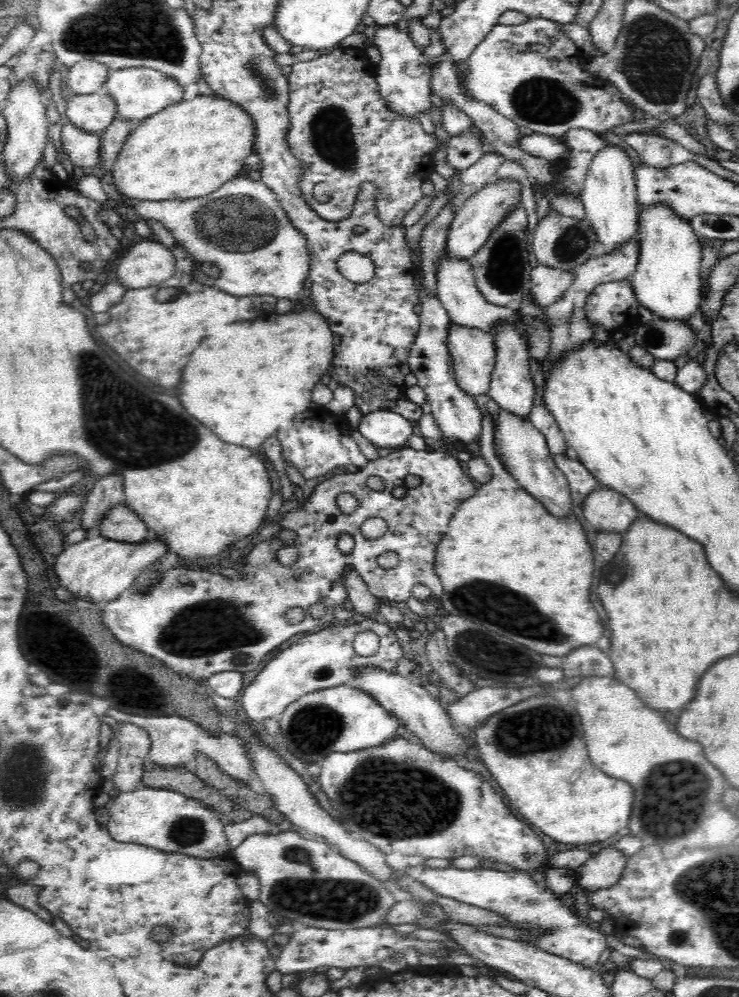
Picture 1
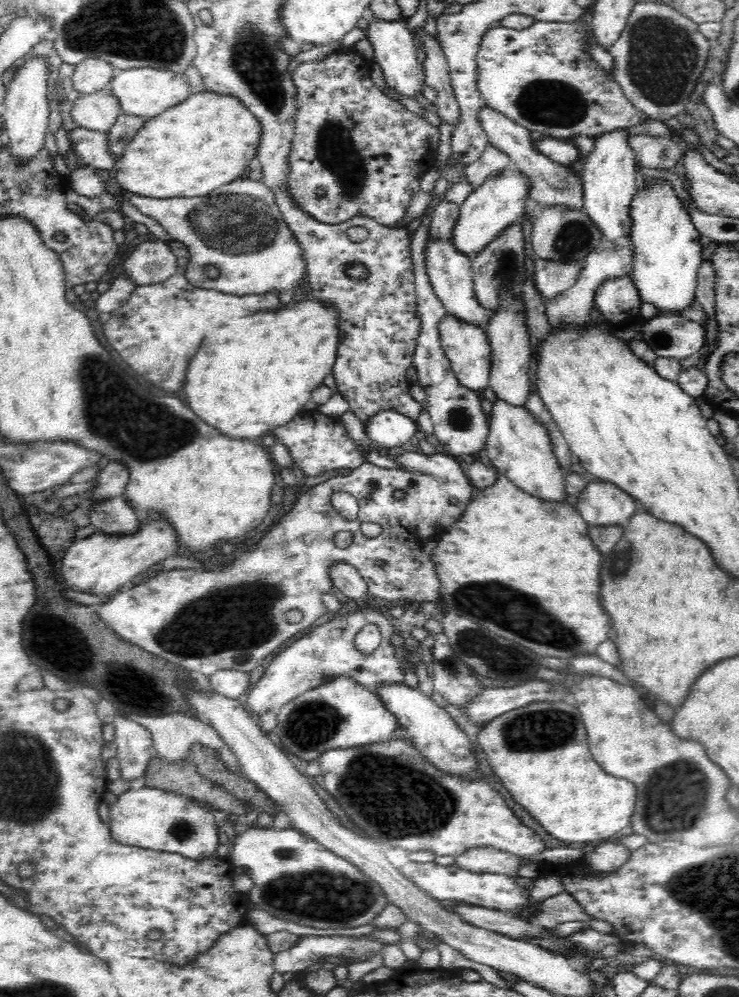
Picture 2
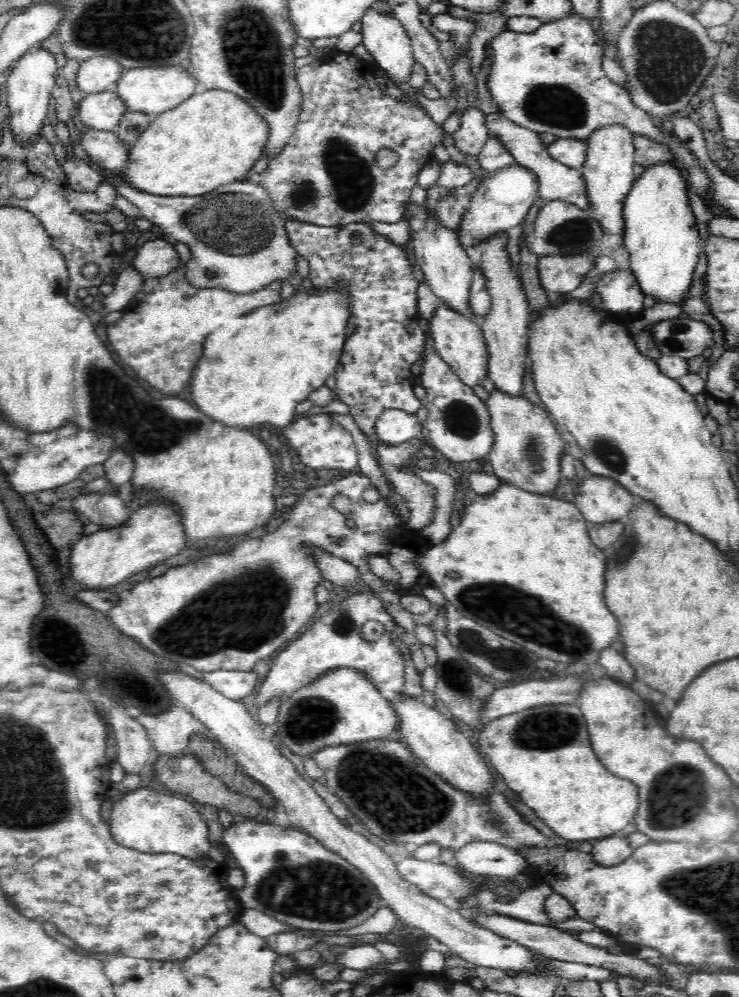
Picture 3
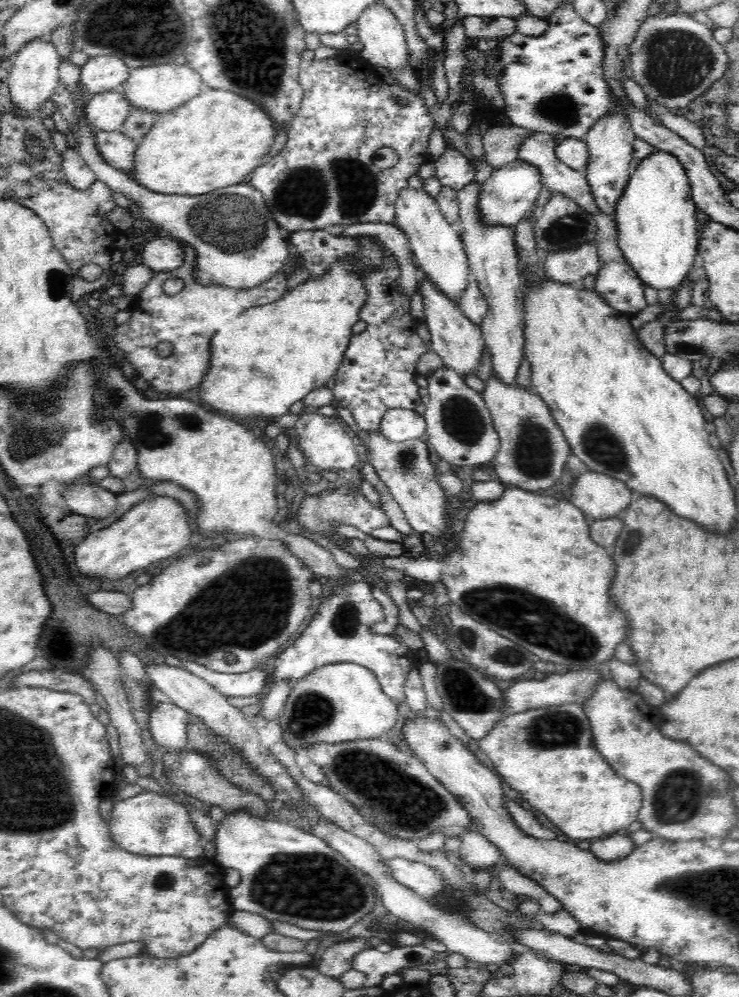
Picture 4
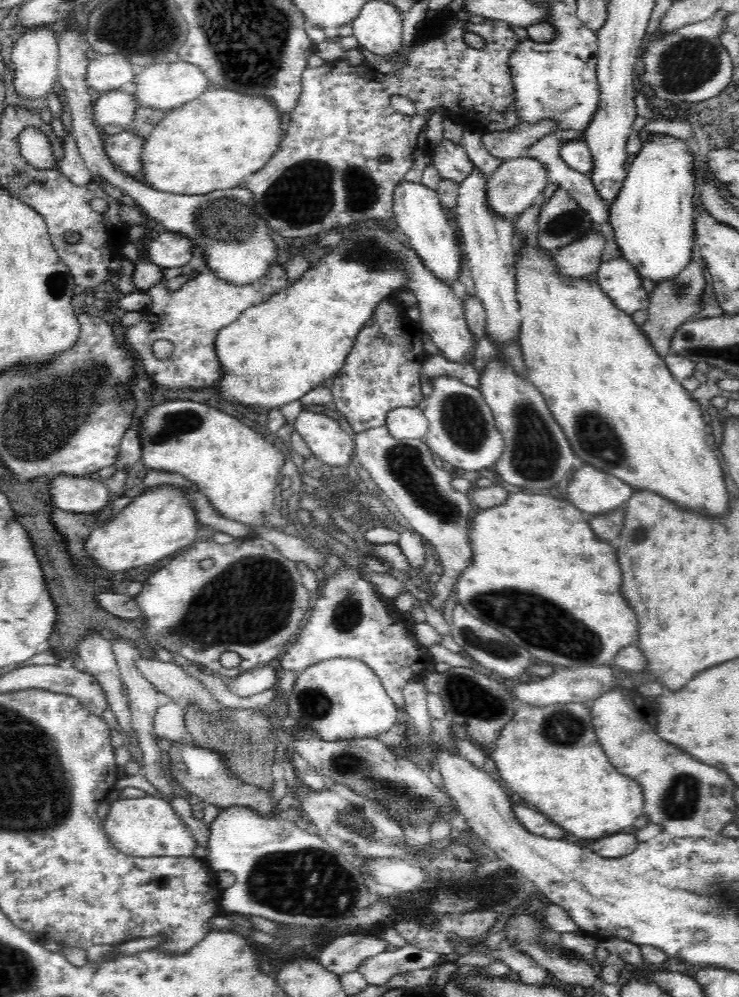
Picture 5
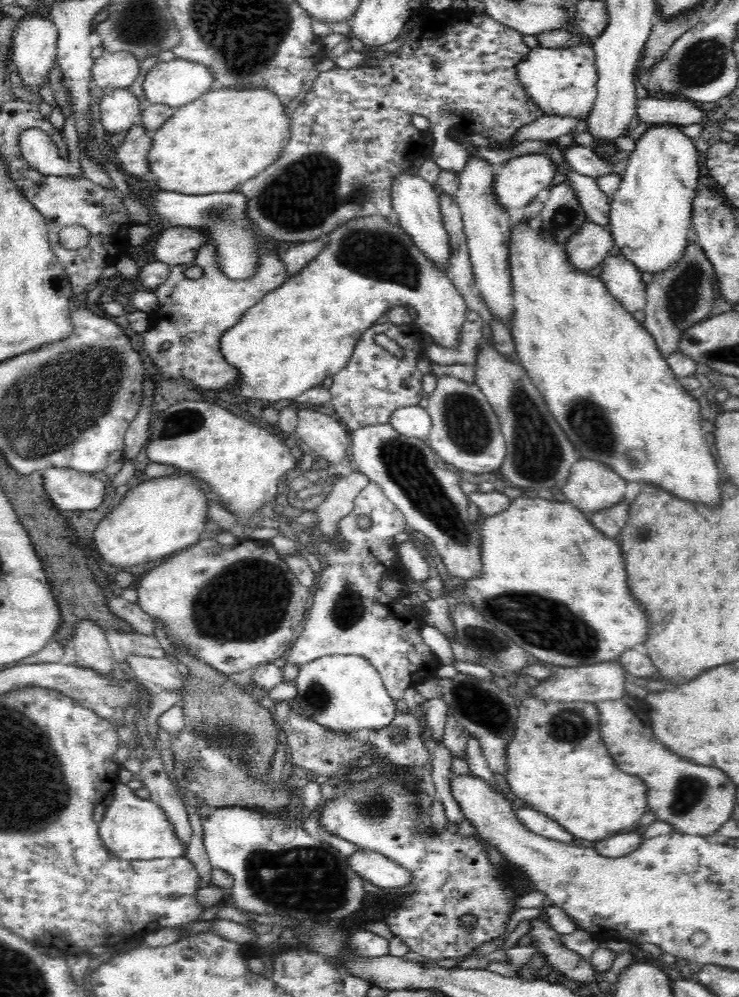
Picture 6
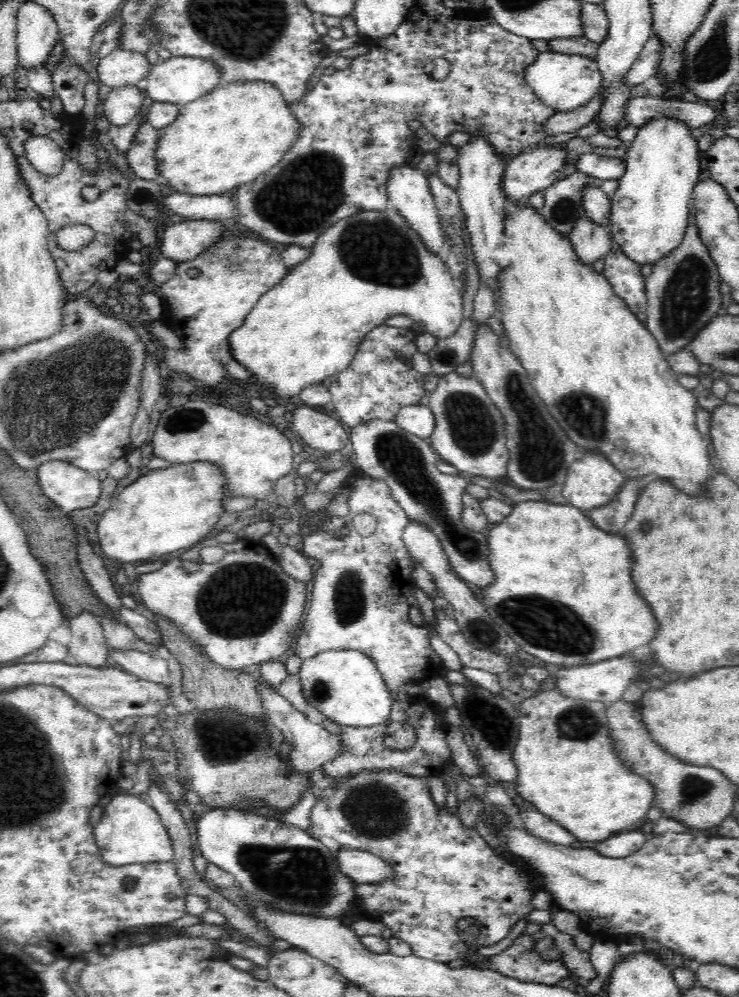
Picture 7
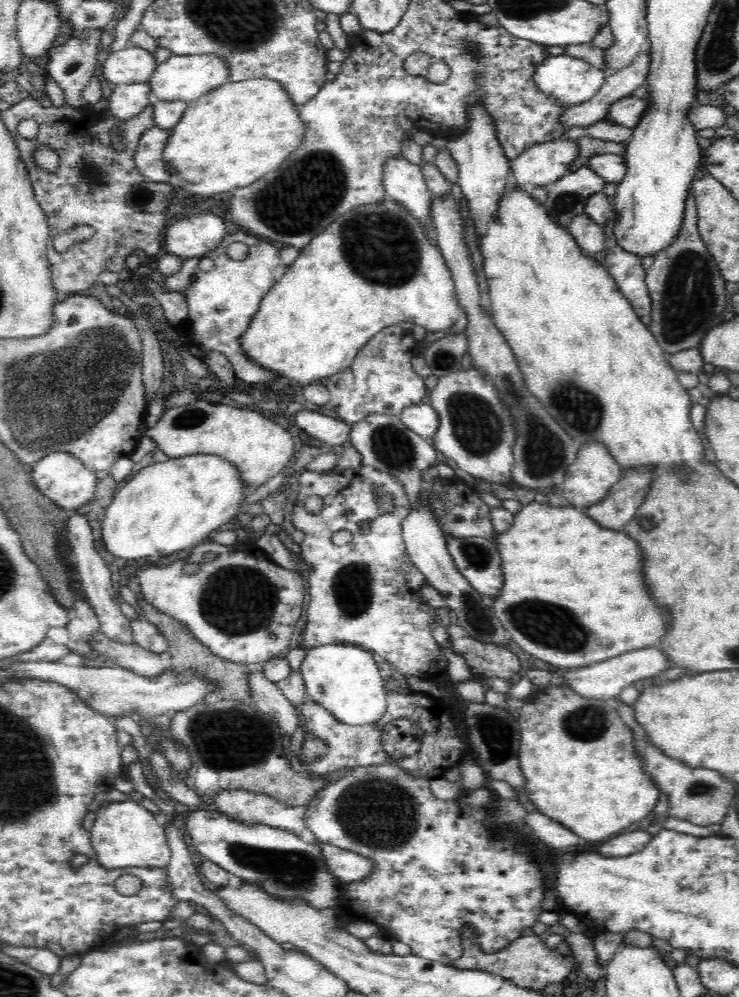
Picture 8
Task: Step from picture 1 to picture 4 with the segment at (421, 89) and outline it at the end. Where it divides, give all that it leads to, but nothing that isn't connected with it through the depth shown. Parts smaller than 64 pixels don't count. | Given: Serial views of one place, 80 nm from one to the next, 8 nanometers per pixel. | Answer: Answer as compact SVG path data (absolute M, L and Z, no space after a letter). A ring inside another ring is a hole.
M374 2L365 8L354 25L357 28L360 44L364 46L360 56L365 61L370 62L372 67L398 70L408 64L408 45L406 44L405 30L395 14L382 2Z

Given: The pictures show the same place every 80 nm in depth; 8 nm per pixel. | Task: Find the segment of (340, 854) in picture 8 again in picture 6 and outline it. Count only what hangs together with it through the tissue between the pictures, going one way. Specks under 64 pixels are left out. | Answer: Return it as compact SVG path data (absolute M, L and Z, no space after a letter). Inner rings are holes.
M376 851L354 852L348 856L348 865L363 880L382 889L402 889L413 880L412 871Z

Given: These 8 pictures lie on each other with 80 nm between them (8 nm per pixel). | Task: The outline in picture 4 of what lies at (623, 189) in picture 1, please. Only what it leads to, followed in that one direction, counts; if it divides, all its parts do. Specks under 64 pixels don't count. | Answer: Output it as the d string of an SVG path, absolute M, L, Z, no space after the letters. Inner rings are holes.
M612 112L608 116L604 116L602 120L598 120L592 128L590 128L584 141L588 145L590 160L588 166L581 172L587 178L590 190L594 195L595 203L599 206L601 212L611 216L614 219L614 210L616 204L622 196L623 190L630 180L632 170L630 170L630 162L632 162L632 144L635 134L627 120L625 114L621 112Z

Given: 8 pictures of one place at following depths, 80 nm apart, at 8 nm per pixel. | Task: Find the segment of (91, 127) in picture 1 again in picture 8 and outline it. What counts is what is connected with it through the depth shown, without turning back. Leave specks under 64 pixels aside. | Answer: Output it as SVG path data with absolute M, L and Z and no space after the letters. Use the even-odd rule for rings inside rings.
M145 82L116 85L108 99L111 116L118 120L128 120L152 105L151 88Z

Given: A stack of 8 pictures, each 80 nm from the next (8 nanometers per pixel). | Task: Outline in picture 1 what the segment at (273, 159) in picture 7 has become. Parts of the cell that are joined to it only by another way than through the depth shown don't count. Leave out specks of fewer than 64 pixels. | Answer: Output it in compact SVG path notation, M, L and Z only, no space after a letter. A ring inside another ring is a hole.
M199 94L136 123L110 167L112 184L119 194L134 200L162 201L206 196L224 182L240 176L238 172L253 158L254 146L254 121L246 110L228 98Z

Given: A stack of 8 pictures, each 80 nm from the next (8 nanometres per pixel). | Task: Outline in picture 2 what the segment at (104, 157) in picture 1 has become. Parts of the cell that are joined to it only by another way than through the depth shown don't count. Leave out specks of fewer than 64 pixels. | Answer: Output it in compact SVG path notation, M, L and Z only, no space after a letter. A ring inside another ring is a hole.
M120 113L116 122L106 131L109 151L114 156L121 157L126 146L130 144L135 134L138 134L147 119L145 116Z

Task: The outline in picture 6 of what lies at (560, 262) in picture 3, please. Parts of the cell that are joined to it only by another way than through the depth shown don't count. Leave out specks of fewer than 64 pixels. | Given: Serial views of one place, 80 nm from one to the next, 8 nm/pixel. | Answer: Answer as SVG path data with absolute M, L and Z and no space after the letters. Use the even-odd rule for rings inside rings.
M587 220L565 243L567 260L576 271L589 273L615 251L615 242L608 227Z

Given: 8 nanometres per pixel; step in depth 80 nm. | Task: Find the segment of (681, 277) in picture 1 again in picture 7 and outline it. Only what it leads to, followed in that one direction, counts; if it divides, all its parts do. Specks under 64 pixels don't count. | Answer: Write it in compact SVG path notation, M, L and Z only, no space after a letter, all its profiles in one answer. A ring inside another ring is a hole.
M654 118L639 127L635 139L629 146L625 161L625 173L617 180L618 186L611 198L611 213L608 231L614 245L621 249L630 261L638 265L654 264L670 254L684 238L688 228L688 218L692 208L693 188L700 174L701 151L697 139L692 137L692 129L676 118Z

